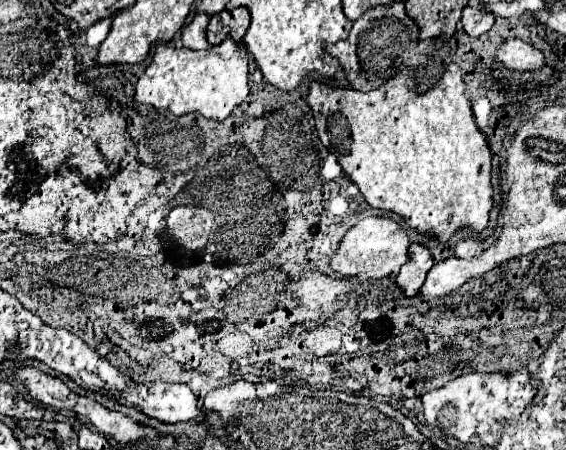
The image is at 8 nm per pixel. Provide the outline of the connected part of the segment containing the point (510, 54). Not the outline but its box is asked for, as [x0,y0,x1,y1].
[496,41,544,71]

